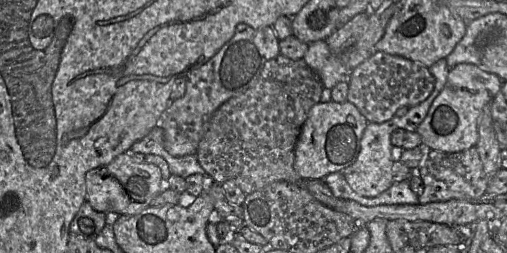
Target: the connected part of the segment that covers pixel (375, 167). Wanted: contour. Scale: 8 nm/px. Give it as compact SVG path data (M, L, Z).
M441 58L428 68L435 78L435 85L432 93L426 100L424 100L423 102L414 107L410 107L407 113L402 117L394 116L390 120L385 121L383 123L368 122L360 141L360 151L355 162L342 171L342 174L344 175L349 186L358 195L362 197L376 197L388 188L390 188L390 186L393 184L393 145L391 144L390 140L391 134L397 128L402 128L406 131L416 131L419 124L426 117L434 99L439 95L439 93L443 89L450 70L446 58Z

